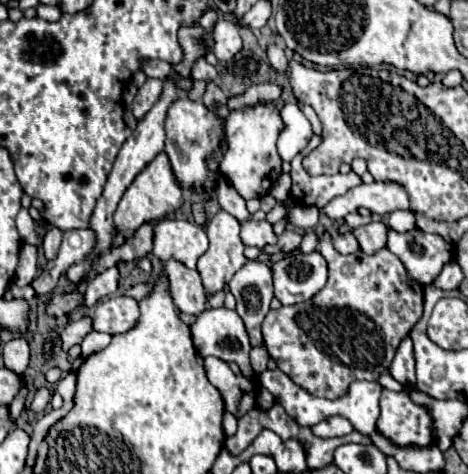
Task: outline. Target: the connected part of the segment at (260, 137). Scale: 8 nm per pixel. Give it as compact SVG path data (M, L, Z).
M274 104L252 106L252 110L234 110L226 118L226 138L228 138L228 152L220 164L220 172L224 178L238 190L244 200L262 198L268 194L270 186L276 182L280 172L280 156L276 150L276 138L284 122L280 122L280 112Z

